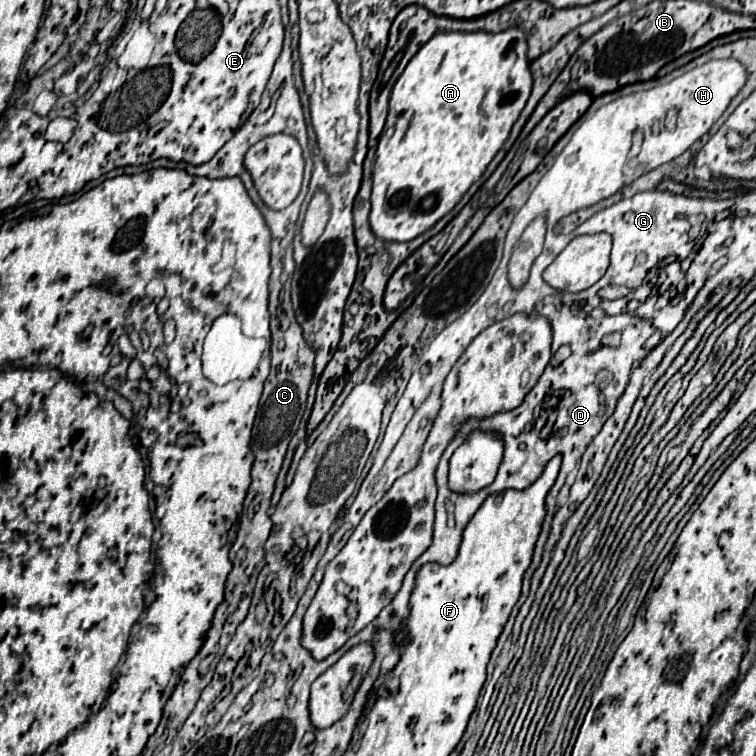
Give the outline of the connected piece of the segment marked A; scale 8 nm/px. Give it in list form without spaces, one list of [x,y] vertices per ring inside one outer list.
[[[510,28],[498,34],[436,32],[408,62],[406,70],[394,84],[390,96],[390,108],[394,110],[388,112],[374,162],[370,228],[380,240],[408,242],[424,234],[446,216],[484,174],[490,160],[504,146],[530,96],[532,74],[526,48],[526,36],[520,28]]]

